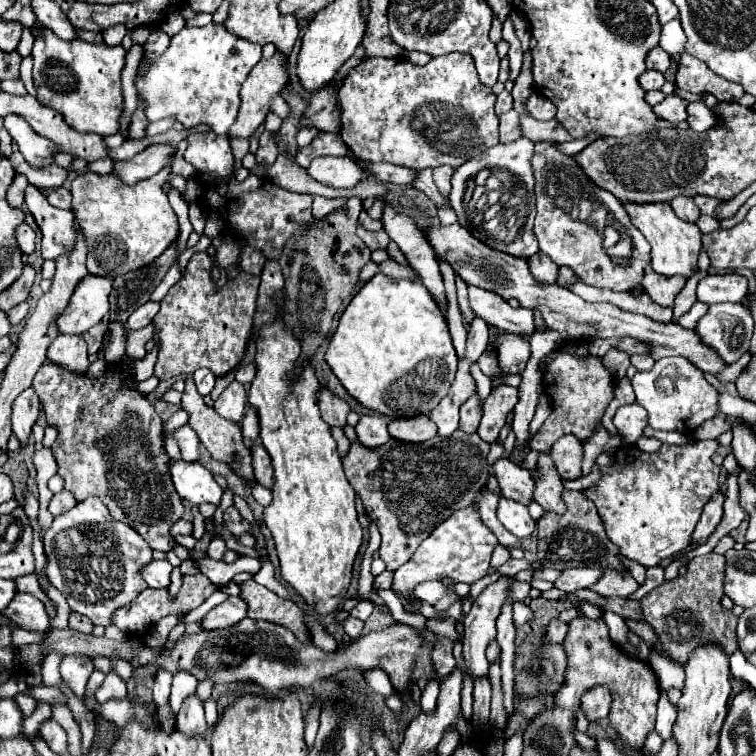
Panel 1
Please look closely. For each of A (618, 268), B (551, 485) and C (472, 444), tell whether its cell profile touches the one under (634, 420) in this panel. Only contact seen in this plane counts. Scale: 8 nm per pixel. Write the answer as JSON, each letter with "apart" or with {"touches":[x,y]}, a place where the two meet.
{"A":"apart","B":"apart","C":"apart"}

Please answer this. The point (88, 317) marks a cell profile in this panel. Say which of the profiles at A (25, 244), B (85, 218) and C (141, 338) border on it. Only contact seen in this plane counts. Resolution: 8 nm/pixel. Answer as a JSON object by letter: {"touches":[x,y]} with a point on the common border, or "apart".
{"A":"apart","B":{"touches":[100,276]},"C":"apart"}

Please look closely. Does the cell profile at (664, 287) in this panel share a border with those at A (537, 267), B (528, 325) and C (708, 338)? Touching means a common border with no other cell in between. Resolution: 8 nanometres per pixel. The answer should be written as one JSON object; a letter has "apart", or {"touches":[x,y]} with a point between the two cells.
{"A":"apart","B":"apart","C":"apart"}

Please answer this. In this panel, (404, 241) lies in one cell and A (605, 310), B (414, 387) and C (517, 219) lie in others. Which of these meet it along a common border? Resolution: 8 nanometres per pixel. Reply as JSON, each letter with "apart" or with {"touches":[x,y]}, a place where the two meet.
{"A":{"touches":[431,246]},"B":{"touches":[432,298]},"C":"apart"}

